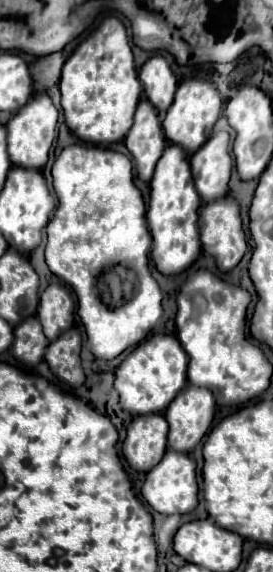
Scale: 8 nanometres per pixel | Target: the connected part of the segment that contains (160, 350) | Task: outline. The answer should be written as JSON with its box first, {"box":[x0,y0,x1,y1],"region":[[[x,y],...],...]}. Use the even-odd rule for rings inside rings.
{"box":[114,334,188,416],"region":[[[154,334],[146,342],[138,344],[136,350],[116,368],[114,388],[120,396],[120,406],[132,416],[144,414],[164,414],[170,402],[186,388],[188,378],[188,354],[182,350],[174,336]]]}

